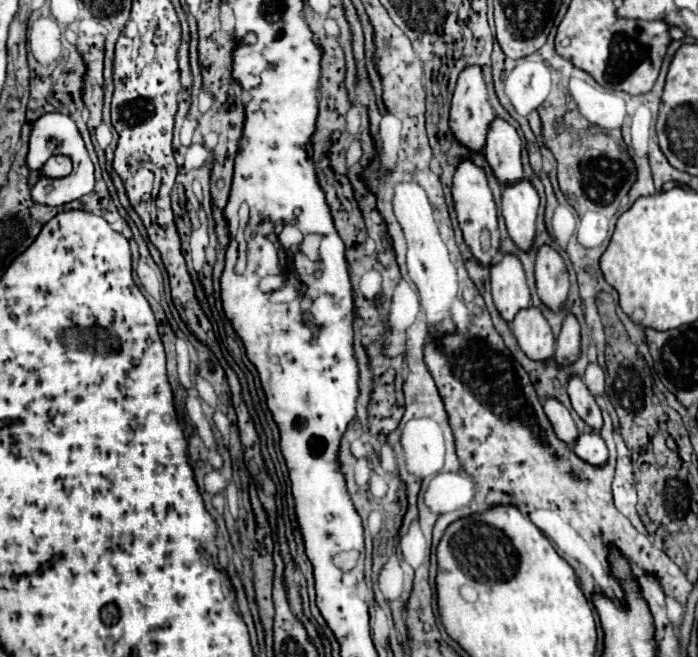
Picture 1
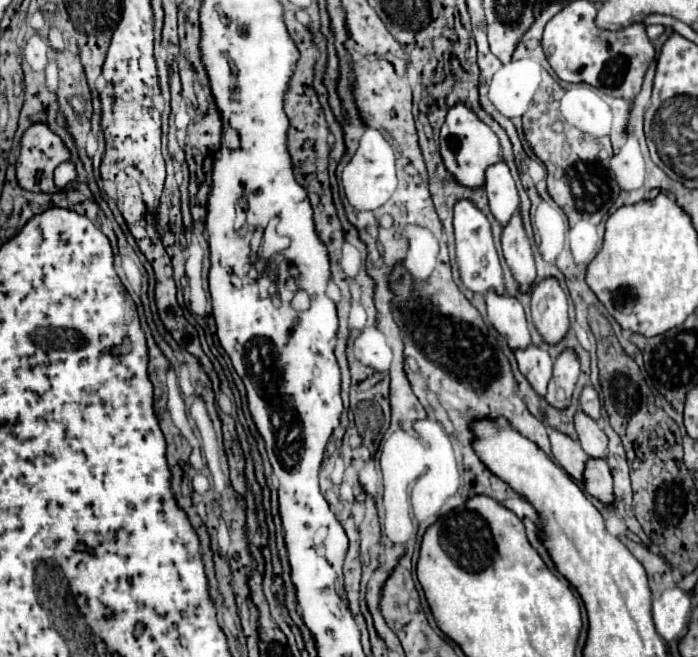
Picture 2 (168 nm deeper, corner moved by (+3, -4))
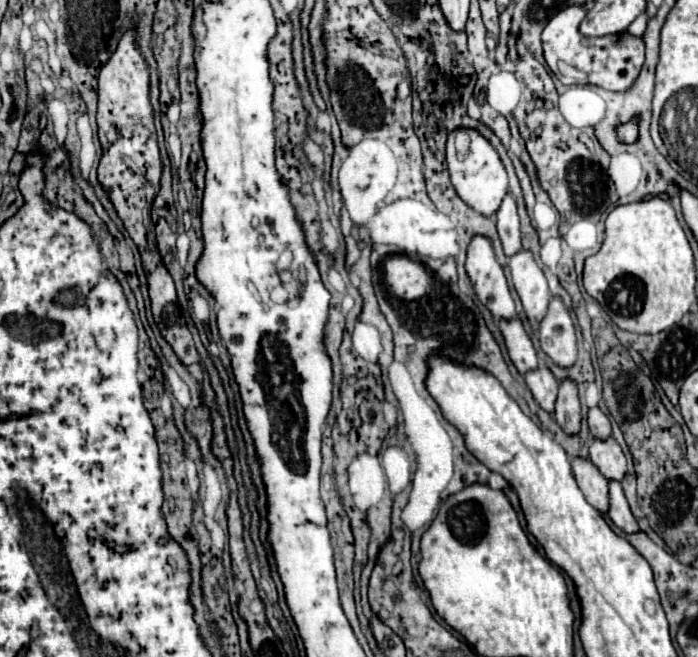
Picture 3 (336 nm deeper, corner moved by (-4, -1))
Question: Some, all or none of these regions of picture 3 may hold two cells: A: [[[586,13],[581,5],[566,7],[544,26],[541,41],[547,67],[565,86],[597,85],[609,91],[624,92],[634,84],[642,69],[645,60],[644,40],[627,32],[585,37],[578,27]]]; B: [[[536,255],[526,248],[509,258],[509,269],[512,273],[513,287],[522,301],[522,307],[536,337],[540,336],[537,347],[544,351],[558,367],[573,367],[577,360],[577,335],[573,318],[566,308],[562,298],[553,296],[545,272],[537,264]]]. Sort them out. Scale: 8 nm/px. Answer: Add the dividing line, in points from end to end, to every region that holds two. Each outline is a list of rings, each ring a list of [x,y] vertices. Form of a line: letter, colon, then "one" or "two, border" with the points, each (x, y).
A: one
B: two, border (553, 296), (548, 303), (547, 310), (540, 321), (536, 333)

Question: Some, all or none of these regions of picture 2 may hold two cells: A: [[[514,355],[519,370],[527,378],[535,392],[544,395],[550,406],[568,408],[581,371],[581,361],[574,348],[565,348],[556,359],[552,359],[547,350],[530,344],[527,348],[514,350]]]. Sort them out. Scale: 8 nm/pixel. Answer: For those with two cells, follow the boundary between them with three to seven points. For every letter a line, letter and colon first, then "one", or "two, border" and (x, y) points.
A: two, border (554, 359), (551, 366), (551, 377), (547, 382), (546, 392), (543, 394)

